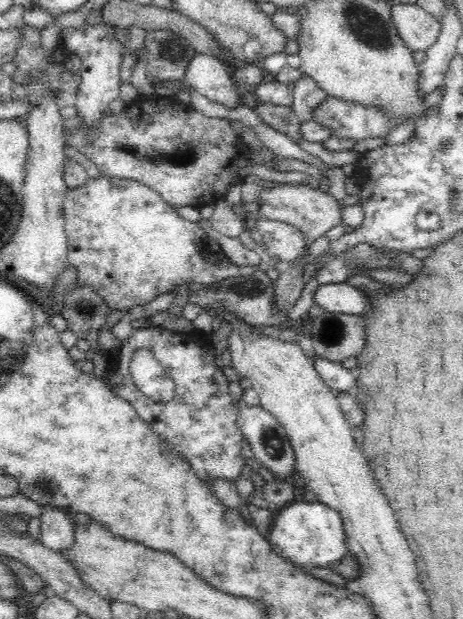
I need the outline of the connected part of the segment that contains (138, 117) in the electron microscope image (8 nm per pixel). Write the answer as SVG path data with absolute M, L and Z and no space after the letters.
M155 96L143 101L134 101L119 114L104 115L95 124L97 137L93 143L90 143L86 133L80 129L67 136L65 140L72 148L76 148L92 160L104 177L144 183L146 187L158 192L169 205L193 206L200 209L222 199L232 183L242 181L238 178L238 170L252 164L264 164L269 167L270 160L275 156L267 147L255 153L250 151L242 139L234 135L230 121L226 117L203 116L191 105L182 104L173 98Z

